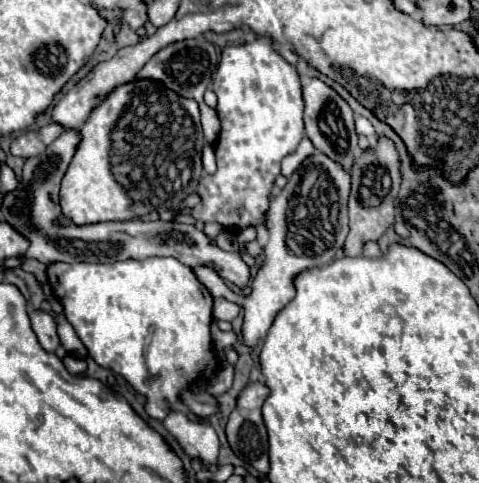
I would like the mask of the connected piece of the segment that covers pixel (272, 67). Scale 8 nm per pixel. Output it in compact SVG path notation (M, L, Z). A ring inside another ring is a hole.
M256 36L254 42L242 46L226 46L220 56L220 64L214 76L214 92L218 96L218 118L222 130L216 138L218 170L214 176L204 176L198 186L202 202L192 210L192 216L202 222L218 222L224 228L244 228L250 224L262 224L268 210L272 182L280 174L280 162L292 154L304 136L304 100L298 72L276 50L274 40L268 36Z

